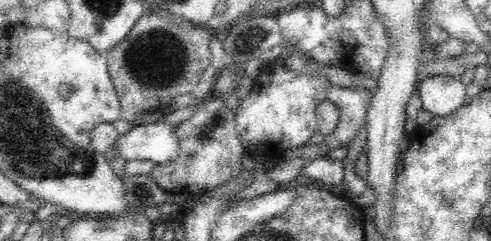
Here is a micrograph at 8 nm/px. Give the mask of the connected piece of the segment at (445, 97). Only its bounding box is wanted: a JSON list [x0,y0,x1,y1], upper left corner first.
[417,75,466,116]

